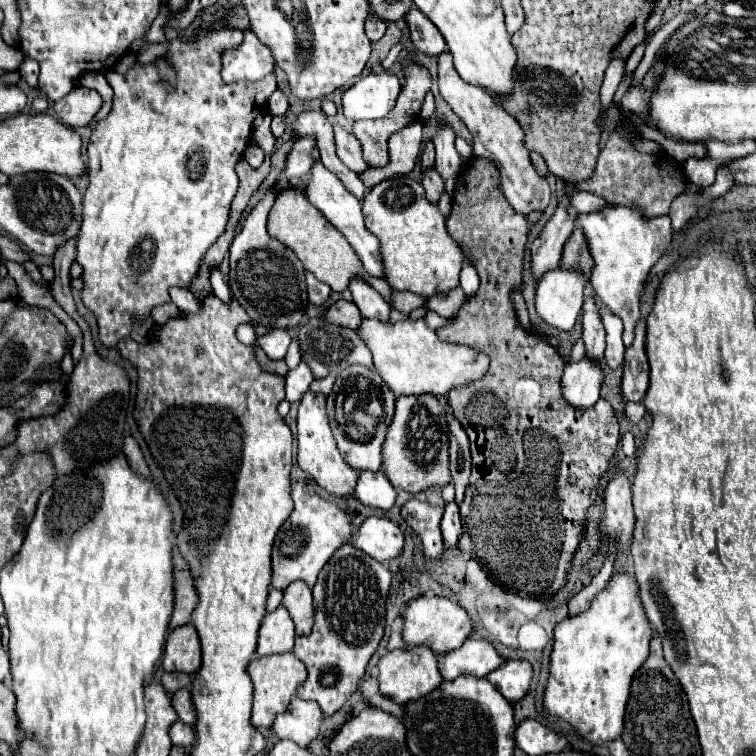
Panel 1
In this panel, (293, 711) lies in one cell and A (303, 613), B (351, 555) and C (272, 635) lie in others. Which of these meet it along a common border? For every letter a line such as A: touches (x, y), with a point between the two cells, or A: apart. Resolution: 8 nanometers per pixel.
A: apart
B: touches (313, 701)
C: apart

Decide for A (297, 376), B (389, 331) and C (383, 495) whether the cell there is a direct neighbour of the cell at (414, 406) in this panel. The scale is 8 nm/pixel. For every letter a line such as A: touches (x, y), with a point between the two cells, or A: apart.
A: apart
B: touches (422, 394)
C: touches (389, 479)

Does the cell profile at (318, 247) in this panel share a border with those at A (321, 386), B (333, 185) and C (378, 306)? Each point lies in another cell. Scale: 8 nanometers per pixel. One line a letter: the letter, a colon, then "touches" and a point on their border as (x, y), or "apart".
A: apart
B: touches (341, 234)
C: touches (370, 285)

